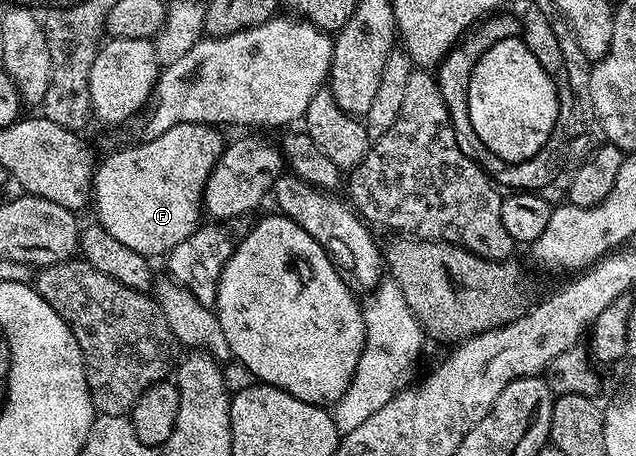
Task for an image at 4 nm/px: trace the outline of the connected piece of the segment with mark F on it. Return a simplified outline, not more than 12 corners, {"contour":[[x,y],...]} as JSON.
{"contour":[[179,123],[96,166],[115,240],[164,258],[202,224],[226,138]]}

